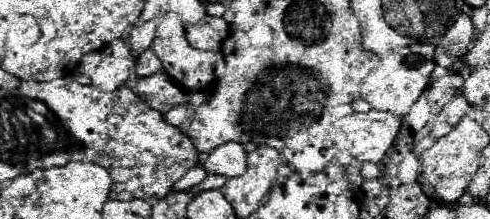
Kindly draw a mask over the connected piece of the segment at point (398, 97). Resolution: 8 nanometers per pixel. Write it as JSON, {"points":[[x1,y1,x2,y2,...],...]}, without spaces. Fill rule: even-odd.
{"points":[[421,42,421,44,413,44,409,48,401,48,385,58,381,58,379,66,359,86,361,100,365,100,373,110,389,110,397,116,405,116,409,112,409,108,413,106,413,102,421,96,423,88,429,84,431,72,435,68,433,54,435,54,435,46]]}

